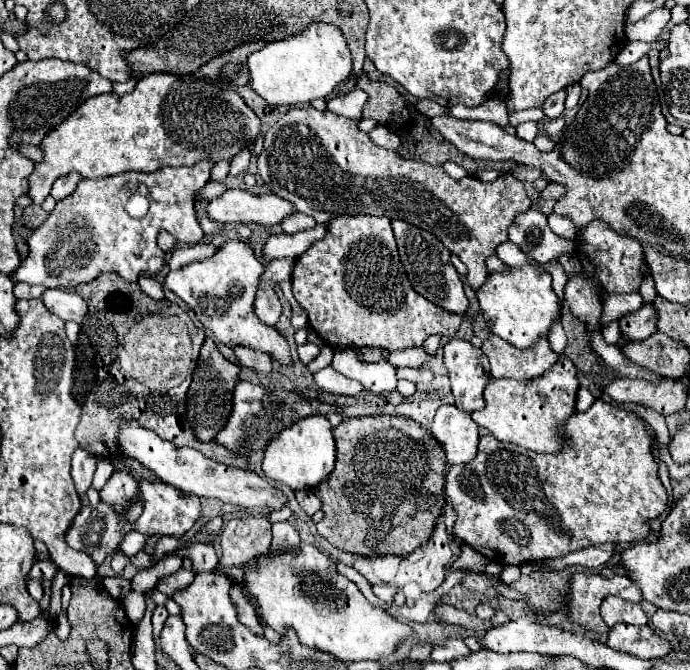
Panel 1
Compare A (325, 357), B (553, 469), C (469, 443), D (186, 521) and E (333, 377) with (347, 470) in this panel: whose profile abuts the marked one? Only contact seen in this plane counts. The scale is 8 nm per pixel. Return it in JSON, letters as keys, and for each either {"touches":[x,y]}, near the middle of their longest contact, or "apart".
{"A":"apart","B":{"touches":[444,483]},"C":{"touches":[439,446]},"D":"apart","E":"apart"}

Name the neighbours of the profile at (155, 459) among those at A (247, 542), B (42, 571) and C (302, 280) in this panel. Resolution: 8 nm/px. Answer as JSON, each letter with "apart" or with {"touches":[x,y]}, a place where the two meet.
{"A":{"touches":[253,512]},"B":"apart","C":"apart"}

